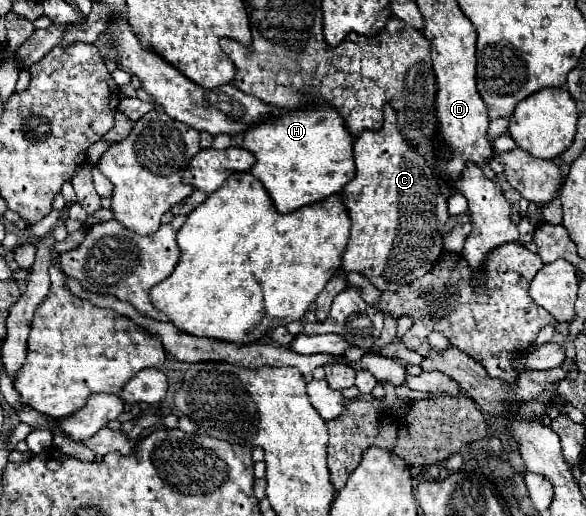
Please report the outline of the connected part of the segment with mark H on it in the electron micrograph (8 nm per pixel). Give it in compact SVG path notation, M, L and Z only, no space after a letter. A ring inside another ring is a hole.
M325 101L281 111L281 115L261 117L245 131L243 147L255 153L257 161L251 173L265 185L281 213L339 193L355 175L353 135L347 131L345 121L333 105L329 107Z

